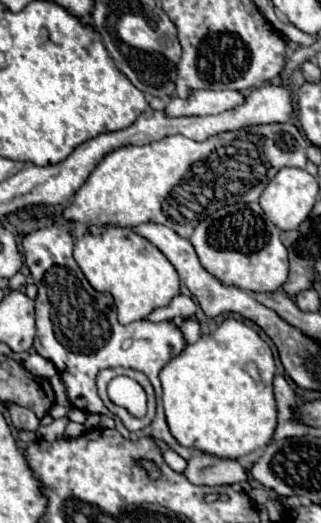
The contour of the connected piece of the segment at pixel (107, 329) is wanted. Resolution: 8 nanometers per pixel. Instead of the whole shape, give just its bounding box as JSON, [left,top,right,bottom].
[21,225,193,459]

